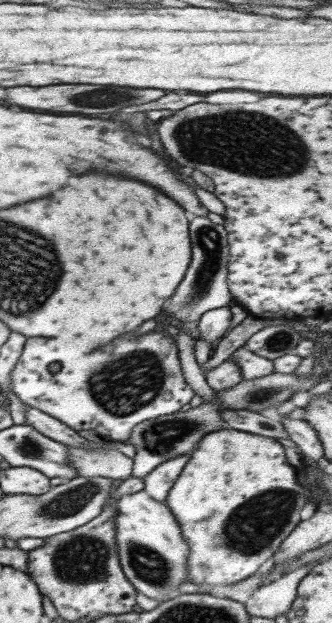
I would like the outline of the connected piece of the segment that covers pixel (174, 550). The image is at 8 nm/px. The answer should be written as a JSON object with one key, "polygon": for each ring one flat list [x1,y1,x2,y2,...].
{"polygon":[[142,489,133,495,122,494,113,503,113,508,117,510,117,514,113,518,117,557,125,580,135,588,137,594,157,601,163,601,181,594,177,587,183,583,189,583,186,559,190,549,182,538,173,514,169,512,164,503,151,499]]}

